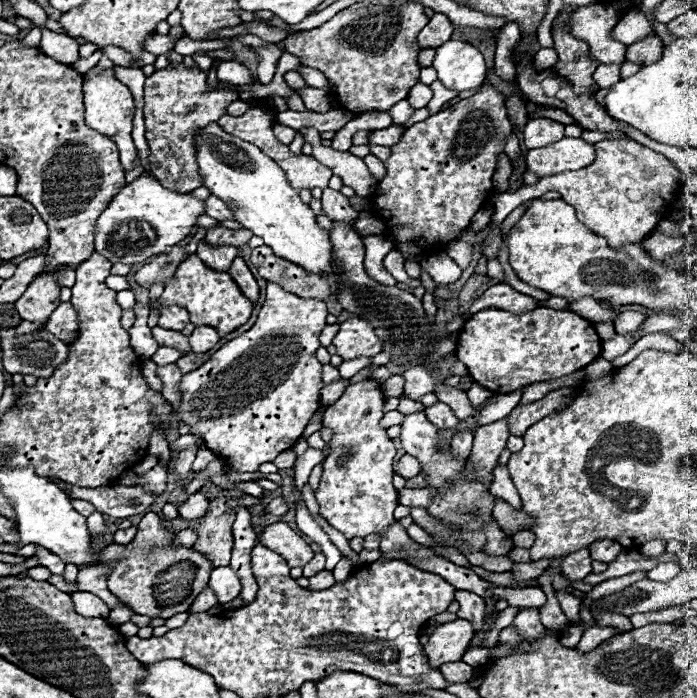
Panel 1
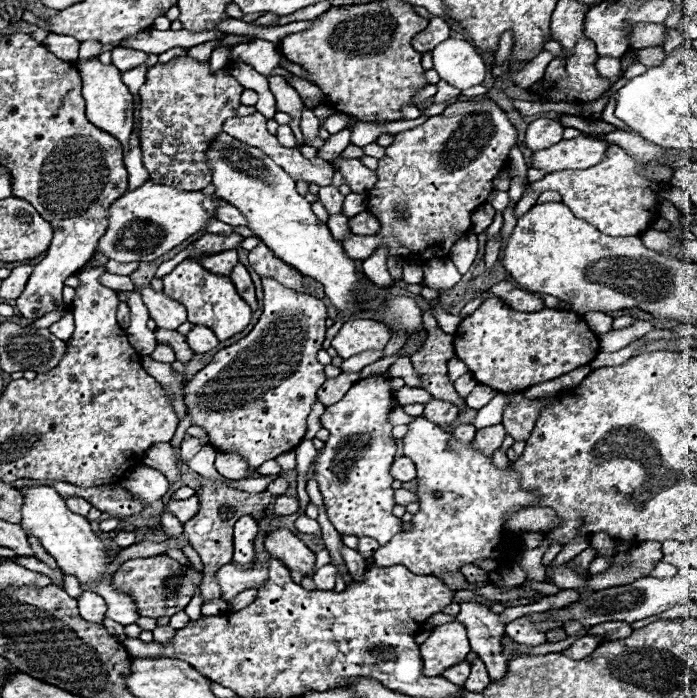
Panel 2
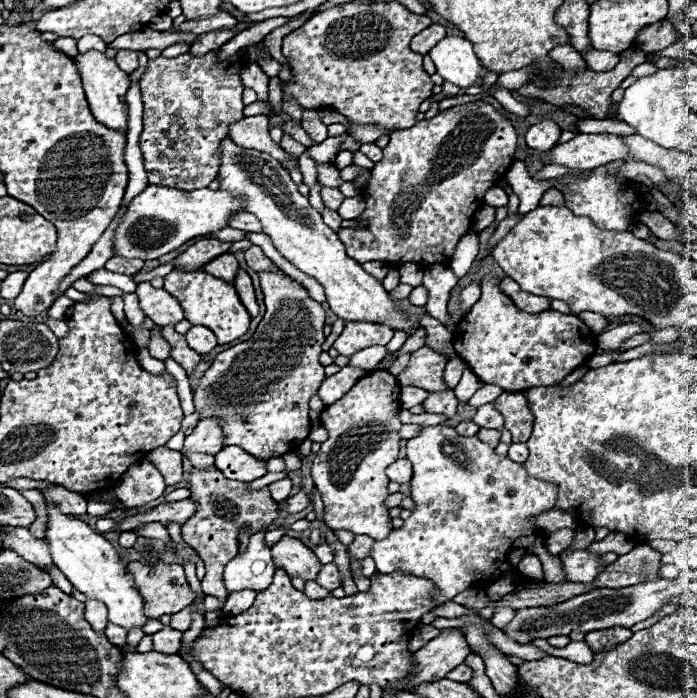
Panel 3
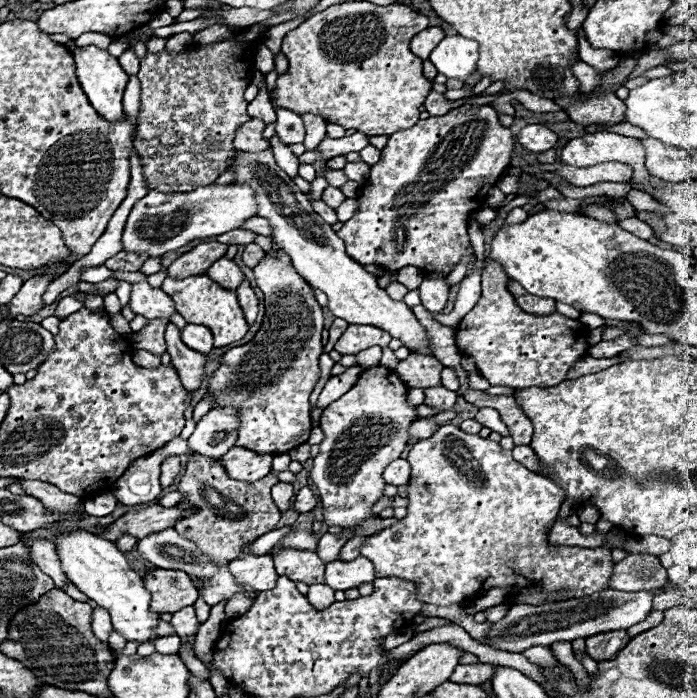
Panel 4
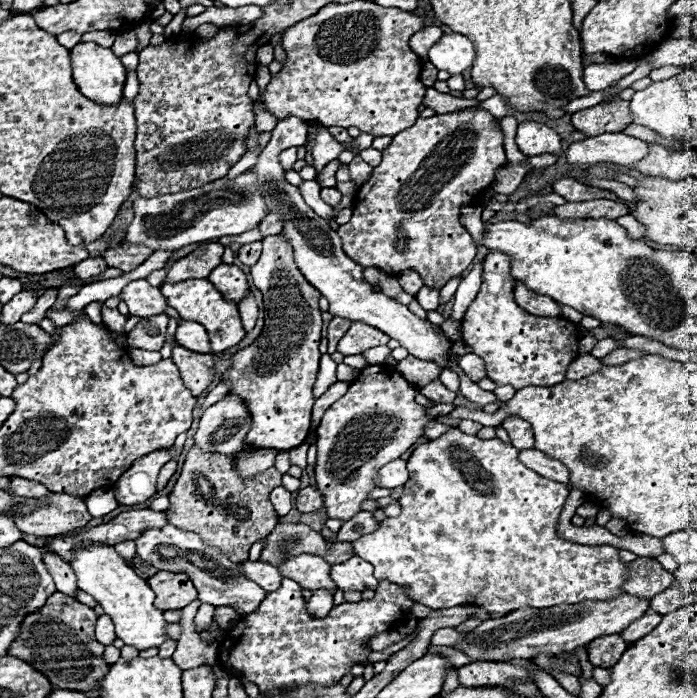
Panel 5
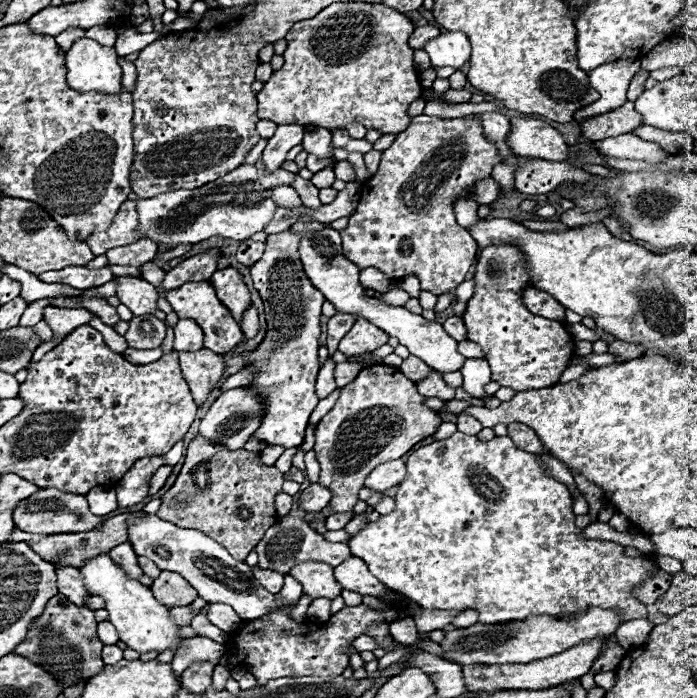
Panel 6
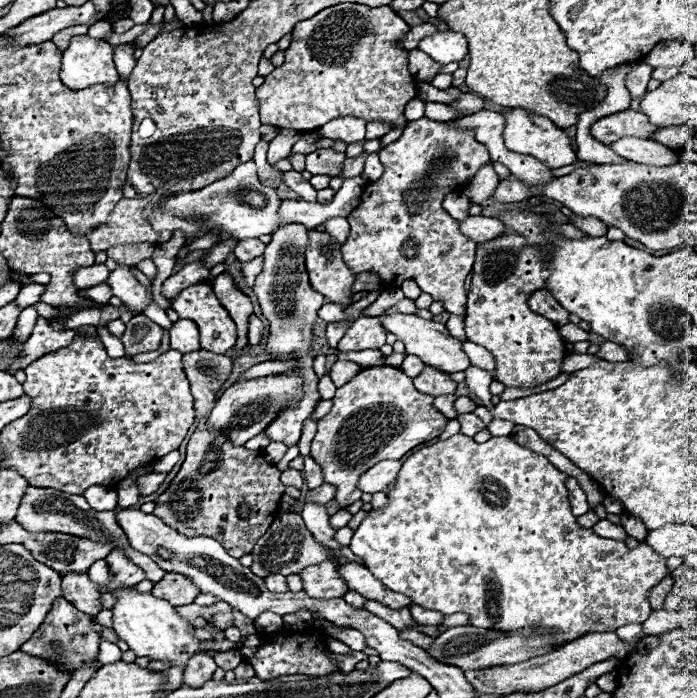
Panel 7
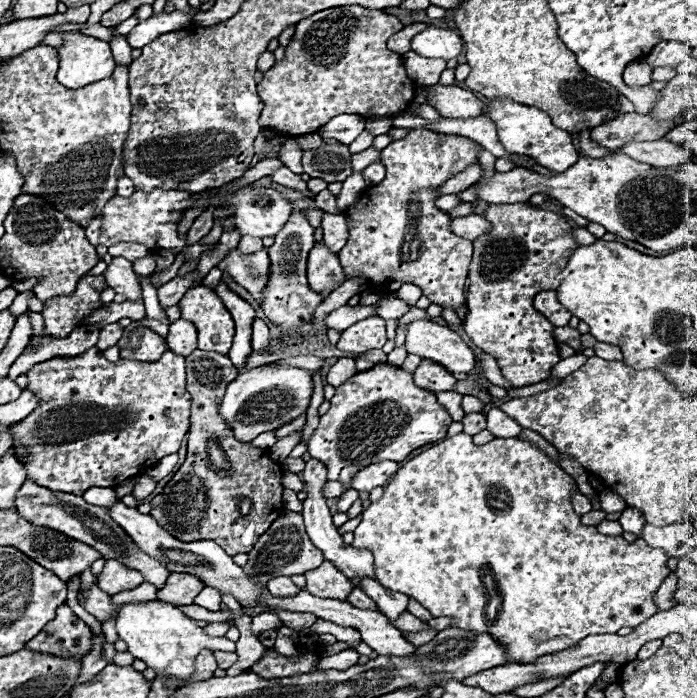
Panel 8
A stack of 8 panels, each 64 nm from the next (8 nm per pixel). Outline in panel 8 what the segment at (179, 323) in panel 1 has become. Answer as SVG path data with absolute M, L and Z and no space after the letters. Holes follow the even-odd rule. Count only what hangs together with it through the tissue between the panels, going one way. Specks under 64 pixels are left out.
M114 258L112 264L108 264L108 270L104 272L104 278L108 286L116 292L122 294L126 300L142 300L142 288L138 284L138 276L132 270L132 262L124 258Z

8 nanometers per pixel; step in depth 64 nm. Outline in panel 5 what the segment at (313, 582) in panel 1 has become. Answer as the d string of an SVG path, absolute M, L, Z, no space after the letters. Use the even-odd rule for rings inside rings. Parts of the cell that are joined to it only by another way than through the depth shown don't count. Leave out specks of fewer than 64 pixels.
M350 558L340 564L330 566L330 576L334 578L334 584L338 590L364 590L364 588L376 588L378 580L372 576L372 564L364 562L362 558Z

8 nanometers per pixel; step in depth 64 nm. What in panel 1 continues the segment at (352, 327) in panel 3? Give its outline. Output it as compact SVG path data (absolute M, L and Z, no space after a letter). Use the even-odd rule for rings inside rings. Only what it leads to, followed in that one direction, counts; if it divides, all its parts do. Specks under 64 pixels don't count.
M350 318L340 324L340 332L334 336L332 344L338 350L338 356L342 360L354 360L354 358L370 358L382 350L382 342L374 334L374 328L360 320L360 318Z

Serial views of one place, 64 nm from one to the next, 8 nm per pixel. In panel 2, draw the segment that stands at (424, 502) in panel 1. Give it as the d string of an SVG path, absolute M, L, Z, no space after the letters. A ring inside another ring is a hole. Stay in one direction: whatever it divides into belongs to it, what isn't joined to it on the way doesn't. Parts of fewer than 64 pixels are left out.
M400 488L400 490L396 490L394 500L396 500L396 504L400 504L400 506L408 506L408 504L412 504L412 502L418 502L418 494Z

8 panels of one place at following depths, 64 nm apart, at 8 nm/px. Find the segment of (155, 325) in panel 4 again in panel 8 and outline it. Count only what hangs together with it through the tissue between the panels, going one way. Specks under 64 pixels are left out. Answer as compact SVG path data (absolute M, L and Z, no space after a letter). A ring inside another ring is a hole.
M132 320L132 324L124 328L118 346L122 358L140 362L154 362L166 352L164 338L158 336L154 330L148 330L148 326L142 324L142 320Z

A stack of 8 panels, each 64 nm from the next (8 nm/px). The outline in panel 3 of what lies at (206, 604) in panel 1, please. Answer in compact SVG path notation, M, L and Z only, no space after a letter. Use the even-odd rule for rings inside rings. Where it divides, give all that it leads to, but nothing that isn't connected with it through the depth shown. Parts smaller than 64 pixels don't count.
M192 470L190 474L192 500L198 504L196 514L182 524L182 538L188 542L204 560L206 576L202 578L202 590L206 596L226 600L226 588L222 584L222 568L238 554L238 528L240 524L260 524L266 530L278 518L278 504L272 500L268 488L250 490L244 482L230 482L220 470Z

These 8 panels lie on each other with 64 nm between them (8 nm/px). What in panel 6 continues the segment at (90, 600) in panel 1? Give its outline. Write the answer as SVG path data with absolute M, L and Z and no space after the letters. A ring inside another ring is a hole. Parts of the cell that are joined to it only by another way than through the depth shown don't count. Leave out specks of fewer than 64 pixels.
M106 620L106 622L98 622L98 638L102 644L116 644L118 642L118 634L114 630L114 626Z

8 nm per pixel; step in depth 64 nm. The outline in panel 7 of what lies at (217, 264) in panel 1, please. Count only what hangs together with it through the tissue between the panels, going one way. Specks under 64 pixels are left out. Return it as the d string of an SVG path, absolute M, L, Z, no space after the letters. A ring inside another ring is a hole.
M230 272L218 274L212 280L212 288L214 288L218 300L222 302L222 306L230 312L232 320L238 326L238 342L232 352L232 358L236 358L236 354L240 354L240 348L244 348L248 344L246 334L248 334L248 316L252 314L252 302L244 292L238 290Z

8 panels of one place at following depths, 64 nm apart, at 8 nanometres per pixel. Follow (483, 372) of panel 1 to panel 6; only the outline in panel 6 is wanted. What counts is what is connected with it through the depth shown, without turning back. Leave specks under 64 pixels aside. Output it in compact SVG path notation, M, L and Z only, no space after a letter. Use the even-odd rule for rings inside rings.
M488 246L478 256L476 292L468 300L464 312L466 338L480 344L490 362L492 380L510 386L516 392L530 388L554 386L574 356L574 338L562 322L538 318L522 304L522 286L530 286L530 278L520 270L522 254L510 246Z

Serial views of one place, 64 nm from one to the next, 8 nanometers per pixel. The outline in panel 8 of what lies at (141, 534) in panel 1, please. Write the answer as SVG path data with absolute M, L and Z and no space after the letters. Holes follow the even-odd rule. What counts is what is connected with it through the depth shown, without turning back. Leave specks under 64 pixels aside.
M170 572L166 584L160 590L156 590L156 596L164 602L186 606L186 604L194 604L194 598L202 592L202 588L204 584L196 576Z

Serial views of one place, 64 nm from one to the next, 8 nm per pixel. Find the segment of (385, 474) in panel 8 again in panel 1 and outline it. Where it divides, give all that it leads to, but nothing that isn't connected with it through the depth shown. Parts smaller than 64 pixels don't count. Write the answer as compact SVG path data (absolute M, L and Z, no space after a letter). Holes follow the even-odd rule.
M404 454L402 458L400 458L400 462L398 462L398 474L400 476L404 476L404 478L414 478L416 474L420 474L420 462L418 462L418 458L414 458L414 456L410 456L410 454Z

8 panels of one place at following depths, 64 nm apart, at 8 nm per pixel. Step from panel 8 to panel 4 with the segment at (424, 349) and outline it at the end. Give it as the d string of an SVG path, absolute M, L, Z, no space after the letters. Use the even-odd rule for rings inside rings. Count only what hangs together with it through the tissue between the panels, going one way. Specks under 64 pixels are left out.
M274 106L278 110L278 126L276 132L284 144L300 144L304 142L304 124L302 118L296 112L284 110L280 106ZM272 150L266 152L234 152L234 158L228 162L228 170L234 172L232 184L248 184L256 194L258 216L266 218L272 228L272 238L290 256L296 272L312 288L320 288L328 296L328 308L334 316L346 320L348 324L370 324L378 326L400 338L406 348L412 352L430 354L428 338L424 326L416 320L412 310L398 300L392 300L386 290L378 286L378 278L364 270L362 264L348 258L344 252L344 242L336 232L324 224L324 220L312 210L308 198L292 182L292 178L278 168Z

